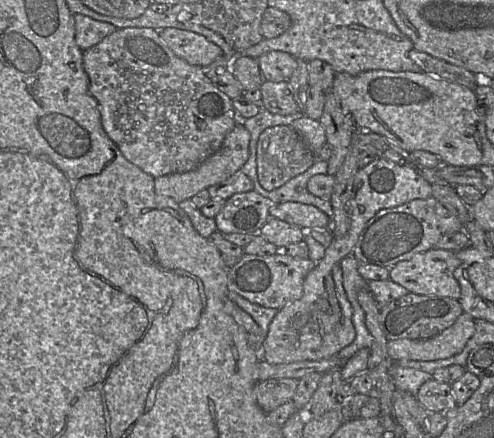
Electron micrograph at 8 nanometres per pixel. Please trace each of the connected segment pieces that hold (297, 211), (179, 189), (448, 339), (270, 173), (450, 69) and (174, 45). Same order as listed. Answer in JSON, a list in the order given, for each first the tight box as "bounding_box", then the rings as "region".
[{"bounding_box":[270,202,332,229],"region":[[[281,202],[270,209],[271,218],[277,218],[303,229],[329,229],[332,219],[313,205]]]},{"bounding_box":[154,123,250,203],"region":[[[238,123],[225,137],[221,147],[195,169],[184,173],[173,173],[154,178],[154,189],[158,195],[172,198],[180,203],[191,199],[202,190],[223,182],[241,170],[249,158],[250,133]]]},{"bounding_box":[387,312,474,363],"region":[[[463,312],[452,326],[438,335],[424,340],[391,340],[387,344],[387,351],[395,363],[443,360],[459,354],[474,333],[474,319]]]},{"bounding_box":[256,125,318,190],"region":[[[291,125],[265,129],[257,142],[256,164],[259,184],[266,190],[283,186],[290,179],[304,173],[318,159]]]},{"bounding_box":[409,48,476,90],"region":[[[414,48],[409,52],[409,58],[418,65],[421,72],[425,74],[440,77],[471,90],[474,90],[476,87],[476,77],[474,73],[462,67],[450,64],[425,52],[415,50]]]},{"bounding_box":[159,28,222,67],"region":[[[164,28],[159,36],[173,53],[191,65],[204,67],[221,56],[222,49],[203,35],[177,28]]]}]

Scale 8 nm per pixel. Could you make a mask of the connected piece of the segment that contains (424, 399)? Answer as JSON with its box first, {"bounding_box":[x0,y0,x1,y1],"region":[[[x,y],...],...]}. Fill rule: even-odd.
{"bounding_box":[417,379,457,413],"region":[[[433,379],[419,389],[417,399],[429,413],[446,413],[457,407],[451,384]]]}

